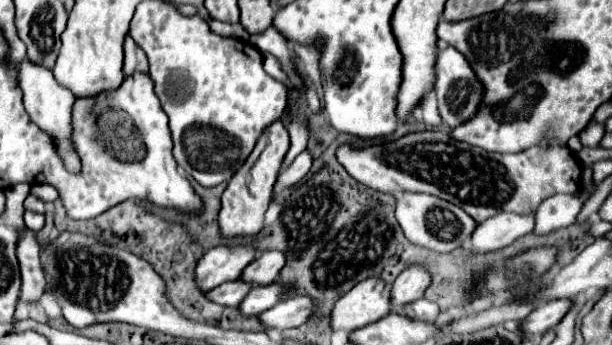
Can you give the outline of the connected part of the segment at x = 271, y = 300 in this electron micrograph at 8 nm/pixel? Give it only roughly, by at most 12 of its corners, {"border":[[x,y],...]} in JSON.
{"border":[[276,283],[252,287],[238,311],[260,315],[280,301],[286,287]]}

